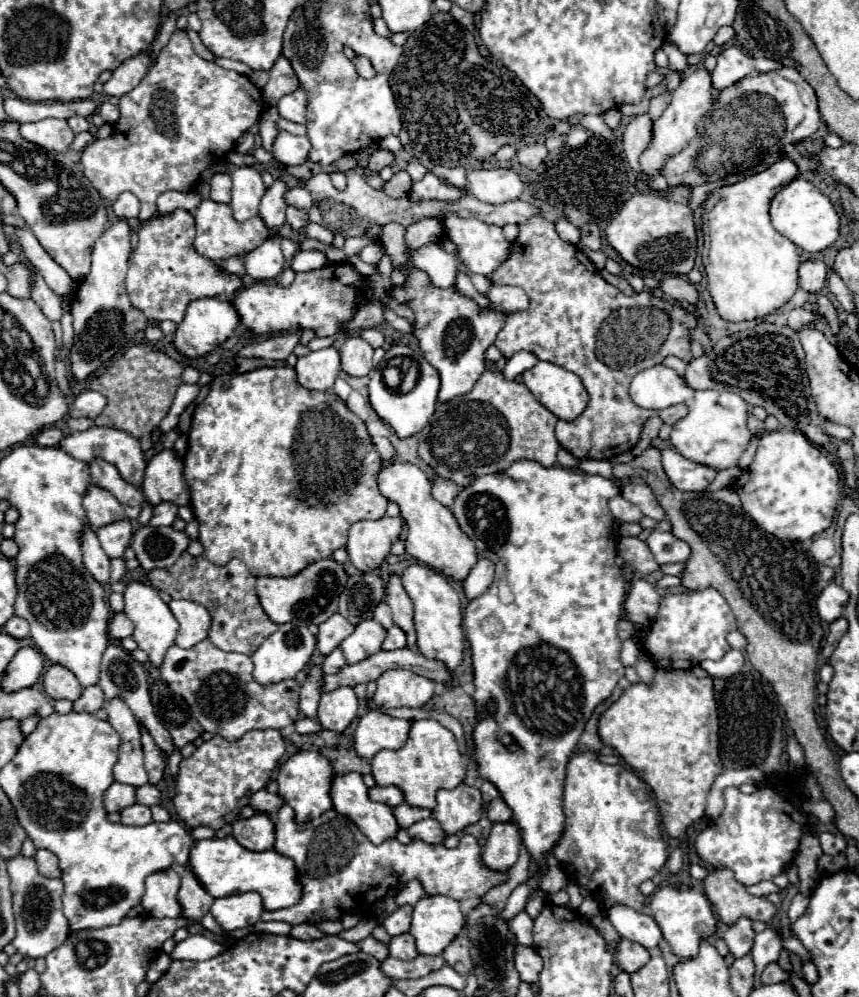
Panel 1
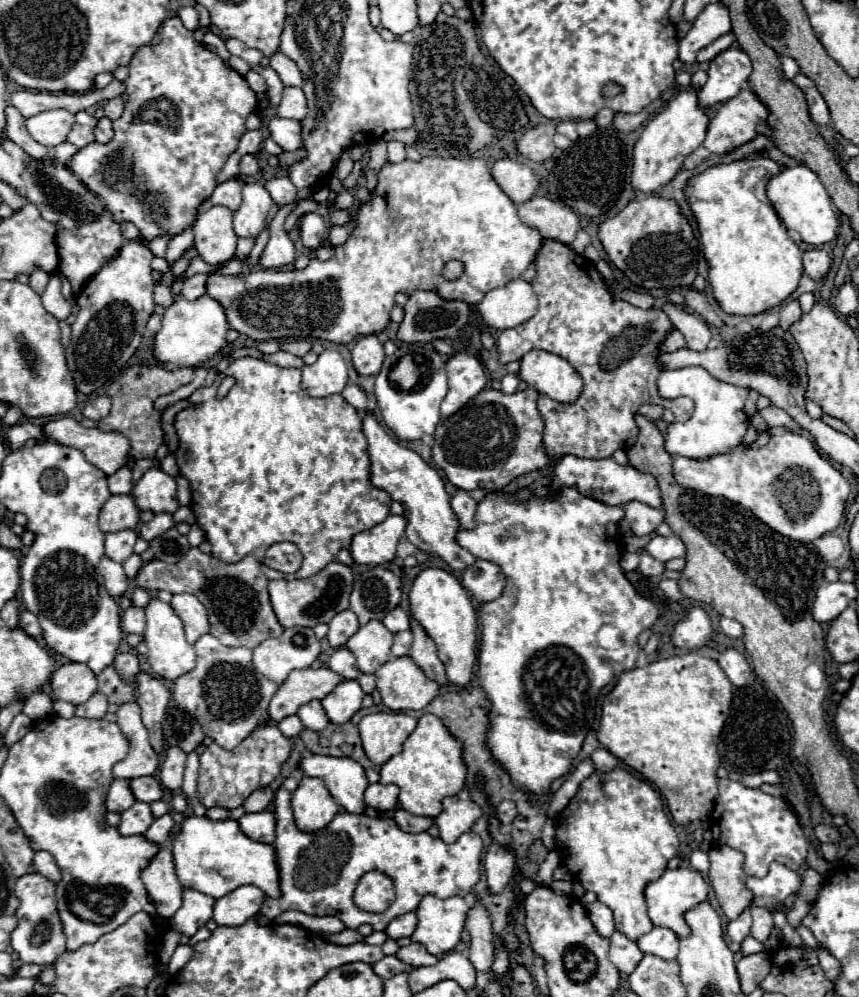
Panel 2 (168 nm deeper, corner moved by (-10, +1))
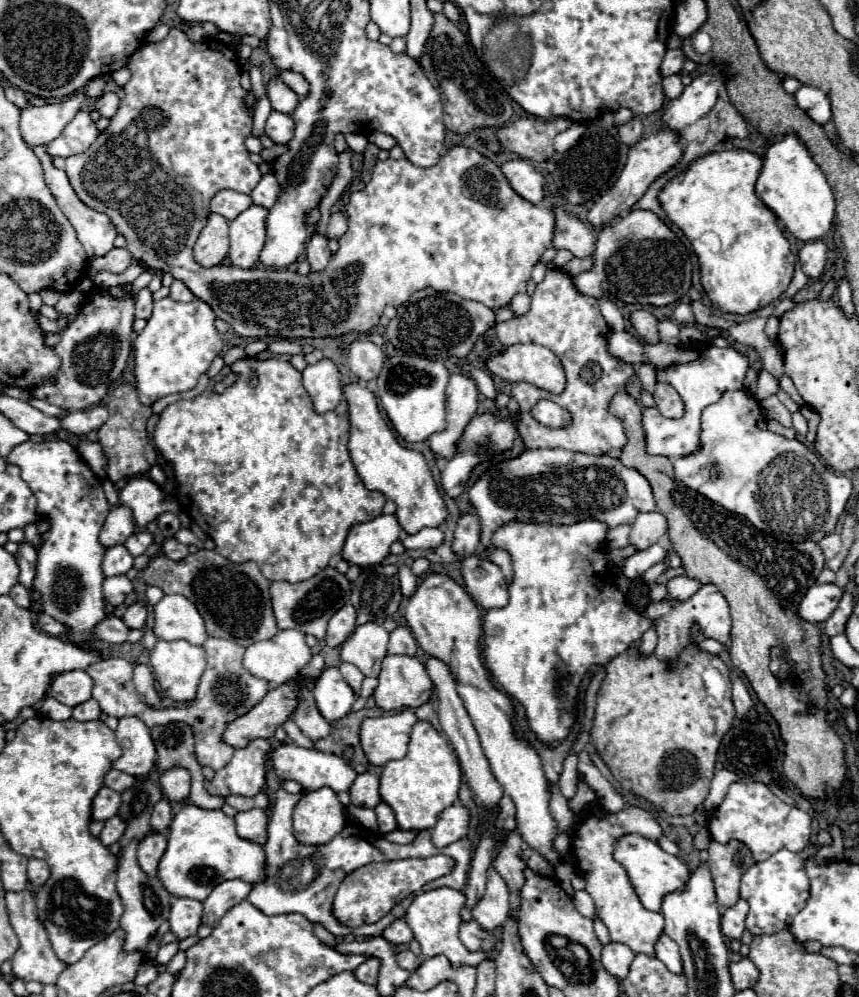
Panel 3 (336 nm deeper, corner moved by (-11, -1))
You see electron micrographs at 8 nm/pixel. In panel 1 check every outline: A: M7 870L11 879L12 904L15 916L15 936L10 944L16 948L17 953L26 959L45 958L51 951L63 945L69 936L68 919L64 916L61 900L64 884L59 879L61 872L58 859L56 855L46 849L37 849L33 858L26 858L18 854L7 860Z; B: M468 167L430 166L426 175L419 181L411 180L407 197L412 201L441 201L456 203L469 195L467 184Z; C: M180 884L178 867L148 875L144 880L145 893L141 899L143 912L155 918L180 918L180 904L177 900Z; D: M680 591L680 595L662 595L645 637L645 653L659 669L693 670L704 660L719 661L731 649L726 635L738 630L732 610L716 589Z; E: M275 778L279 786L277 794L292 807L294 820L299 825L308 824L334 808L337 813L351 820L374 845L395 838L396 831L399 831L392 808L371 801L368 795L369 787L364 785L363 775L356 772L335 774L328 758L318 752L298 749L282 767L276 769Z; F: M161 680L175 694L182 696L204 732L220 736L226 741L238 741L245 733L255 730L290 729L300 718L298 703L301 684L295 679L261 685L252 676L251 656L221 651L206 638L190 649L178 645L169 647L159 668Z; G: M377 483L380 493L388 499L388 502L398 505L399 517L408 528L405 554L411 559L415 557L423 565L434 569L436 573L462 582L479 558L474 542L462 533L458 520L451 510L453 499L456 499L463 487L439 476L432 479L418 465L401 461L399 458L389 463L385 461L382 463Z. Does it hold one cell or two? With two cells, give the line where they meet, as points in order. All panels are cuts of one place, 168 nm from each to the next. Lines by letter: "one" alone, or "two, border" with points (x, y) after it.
A: two, border (33, 857), (35, 867), (41, 874), (46, 877), (58, 878)
B: two, border (434, 167), (433, 169), (451, 184), (459, 187), (465, 185)
C: one
D: one
E: two, border (334, 773), (329, 785), (329, 797), (333, 807)
F: one
G: two, border (432, 479), (431, 494), (439, 502), (450, 508)

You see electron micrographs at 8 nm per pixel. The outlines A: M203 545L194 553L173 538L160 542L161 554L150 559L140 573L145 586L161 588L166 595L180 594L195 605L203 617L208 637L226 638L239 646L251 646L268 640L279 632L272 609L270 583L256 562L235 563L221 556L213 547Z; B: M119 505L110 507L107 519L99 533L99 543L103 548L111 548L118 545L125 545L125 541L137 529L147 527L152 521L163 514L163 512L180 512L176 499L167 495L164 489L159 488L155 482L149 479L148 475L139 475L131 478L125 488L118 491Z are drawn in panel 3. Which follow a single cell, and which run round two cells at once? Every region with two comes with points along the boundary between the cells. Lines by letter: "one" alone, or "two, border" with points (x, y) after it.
A: two, border (190, 553), (177, 560), (170, 559), (166, 555), (161, 554)
B: two, border (119, 505), (126, 507), (130, 511), (133, 523), (138, 528)

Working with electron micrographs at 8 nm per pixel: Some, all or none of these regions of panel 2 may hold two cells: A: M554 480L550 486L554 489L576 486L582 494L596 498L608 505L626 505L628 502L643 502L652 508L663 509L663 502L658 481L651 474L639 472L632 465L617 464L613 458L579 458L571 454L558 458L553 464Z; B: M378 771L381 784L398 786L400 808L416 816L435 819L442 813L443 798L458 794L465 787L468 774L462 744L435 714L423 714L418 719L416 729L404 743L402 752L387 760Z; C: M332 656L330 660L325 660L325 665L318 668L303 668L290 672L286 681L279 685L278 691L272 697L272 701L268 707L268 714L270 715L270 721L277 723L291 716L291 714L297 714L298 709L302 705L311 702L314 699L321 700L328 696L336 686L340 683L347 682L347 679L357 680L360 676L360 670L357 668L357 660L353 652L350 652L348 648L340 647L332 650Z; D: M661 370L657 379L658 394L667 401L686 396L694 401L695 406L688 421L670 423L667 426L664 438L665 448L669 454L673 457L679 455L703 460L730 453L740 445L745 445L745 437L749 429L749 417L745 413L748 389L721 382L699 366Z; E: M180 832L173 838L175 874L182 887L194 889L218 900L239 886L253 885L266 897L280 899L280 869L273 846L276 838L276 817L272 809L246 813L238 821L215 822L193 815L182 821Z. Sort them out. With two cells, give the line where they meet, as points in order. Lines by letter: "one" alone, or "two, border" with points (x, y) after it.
A: one
B: one
C: two, border (325, 665), (336, 672), (346, 679)
D: one
E: two, border (237, 821), (241, 830), (248, 837), (270, 845)

